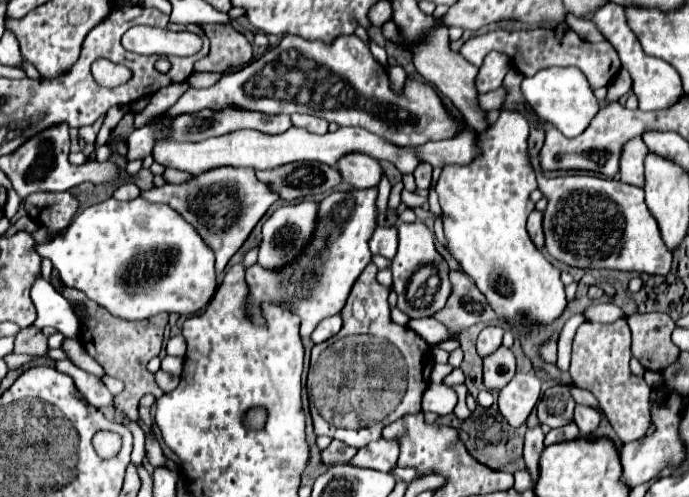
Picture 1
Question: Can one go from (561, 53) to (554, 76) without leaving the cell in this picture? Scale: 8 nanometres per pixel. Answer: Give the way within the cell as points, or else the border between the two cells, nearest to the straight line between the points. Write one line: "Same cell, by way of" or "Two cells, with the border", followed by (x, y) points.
Two cells, with the border (524, 76), (535, 75), (540, 69), (546, 67), (577, 67), (586, 76), (587, 82), (593, 90)

